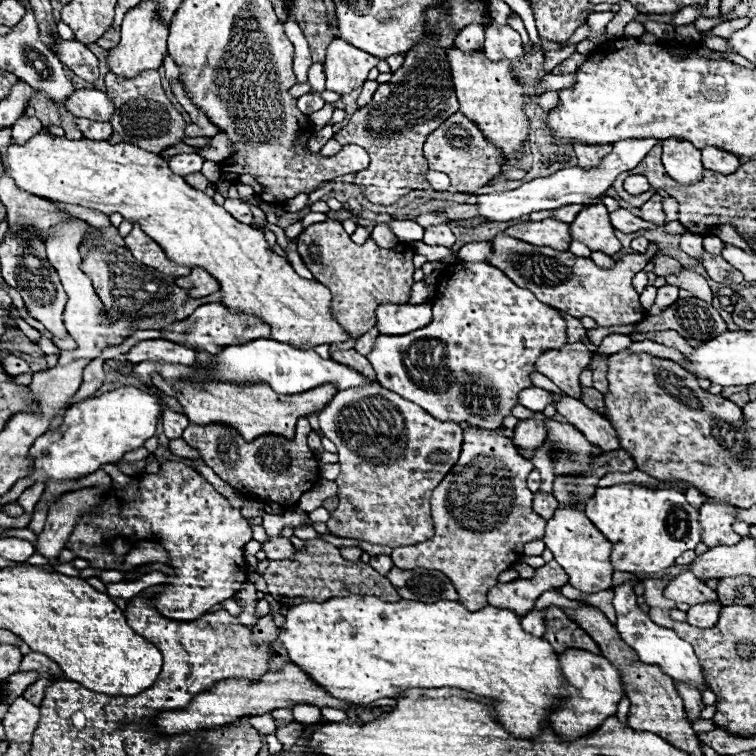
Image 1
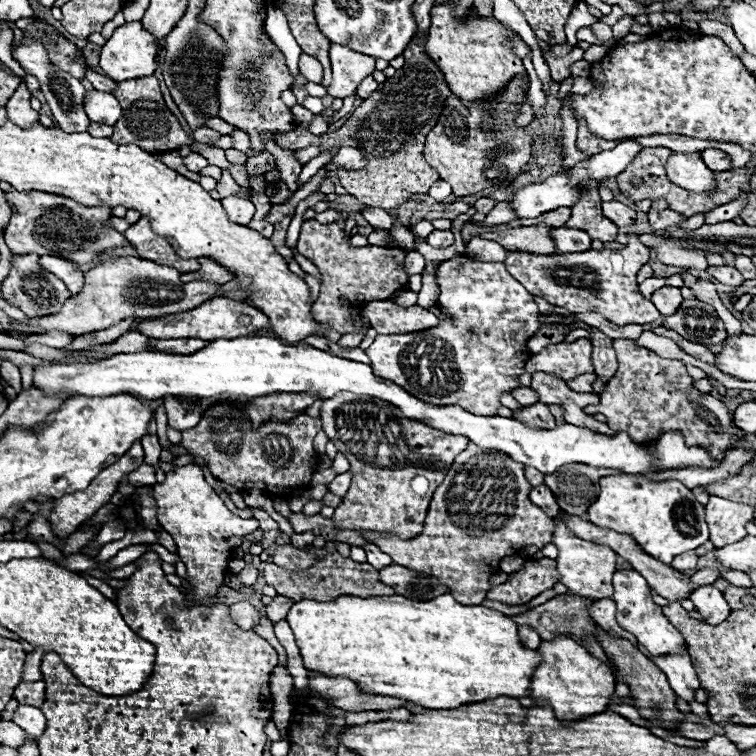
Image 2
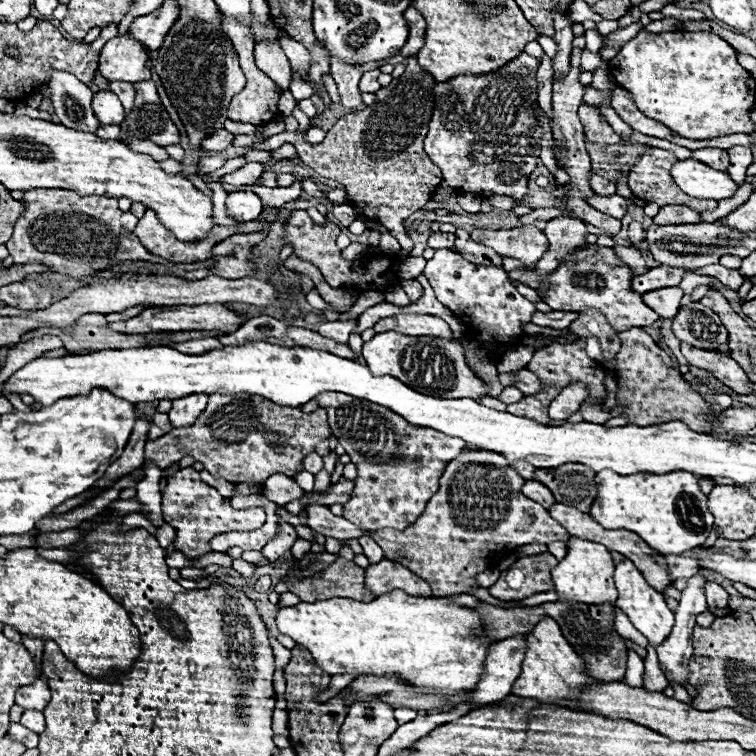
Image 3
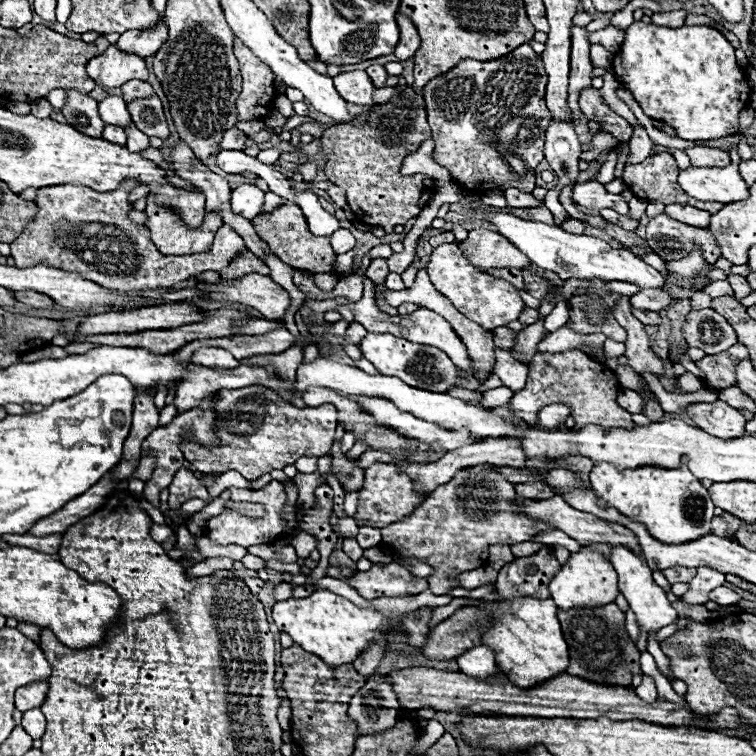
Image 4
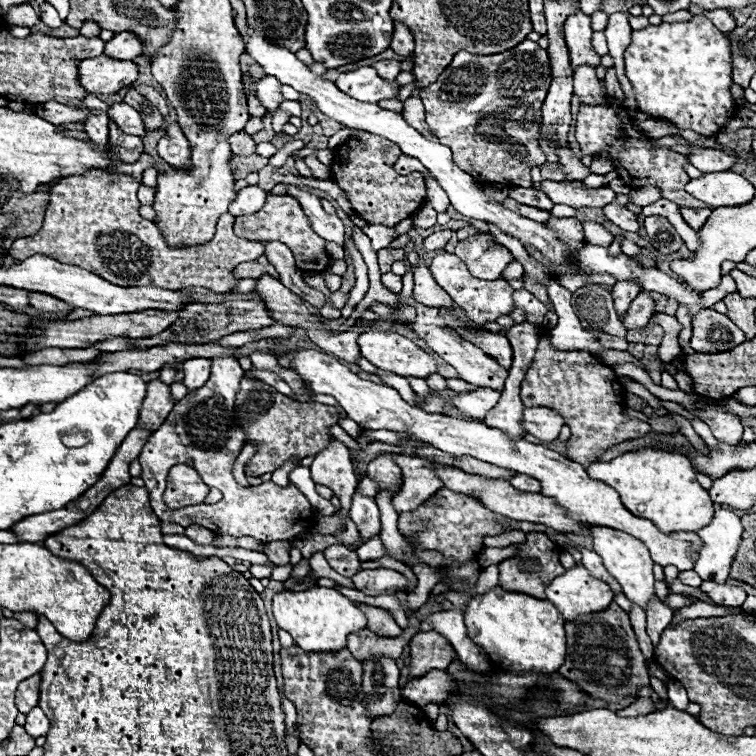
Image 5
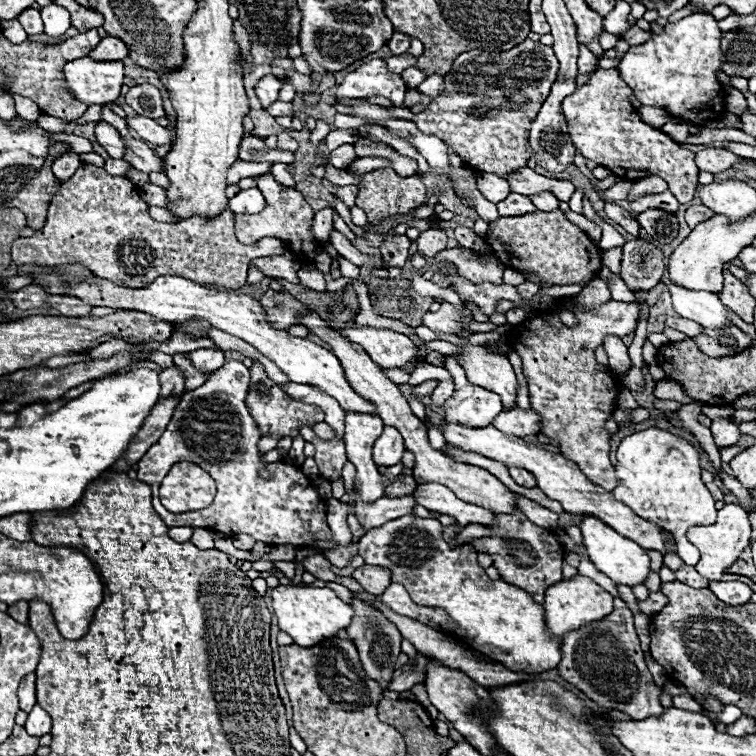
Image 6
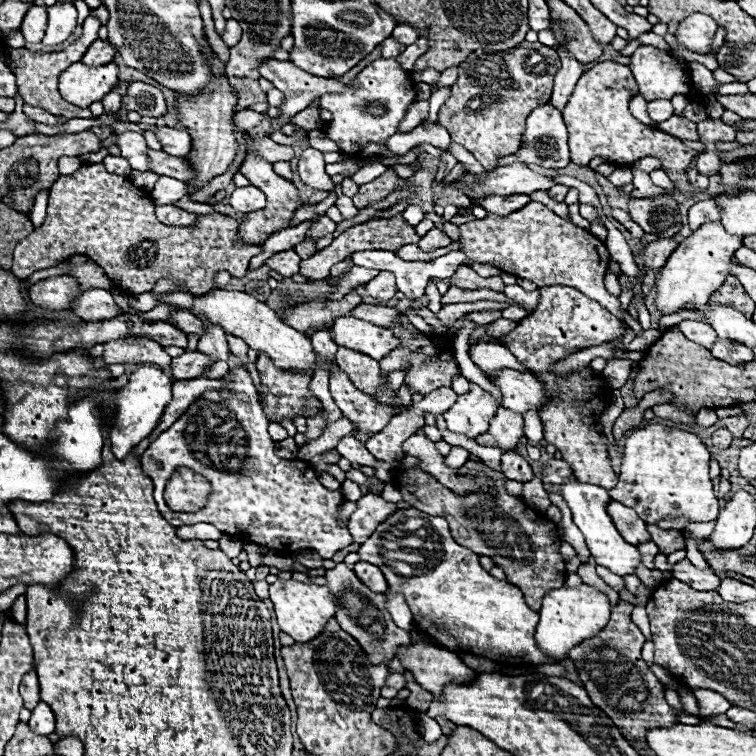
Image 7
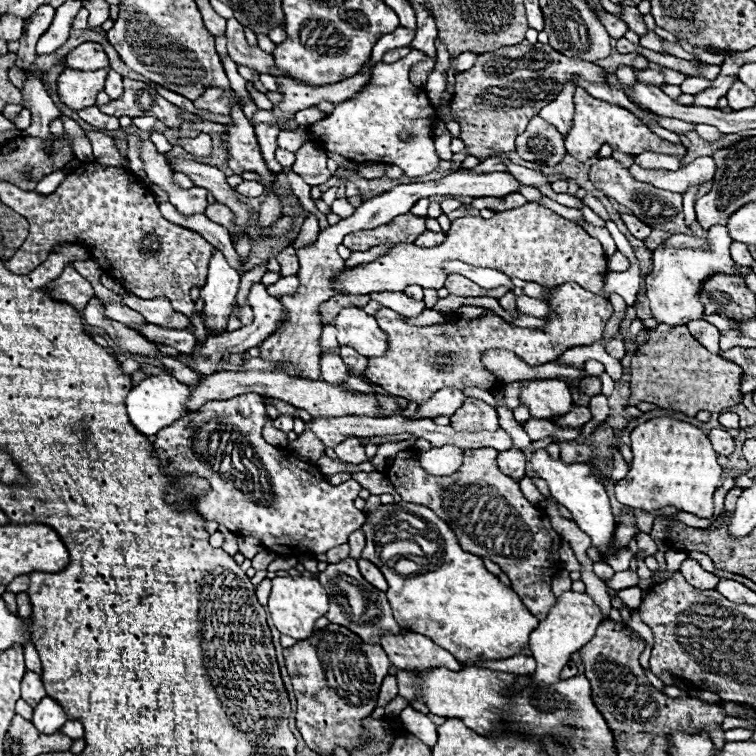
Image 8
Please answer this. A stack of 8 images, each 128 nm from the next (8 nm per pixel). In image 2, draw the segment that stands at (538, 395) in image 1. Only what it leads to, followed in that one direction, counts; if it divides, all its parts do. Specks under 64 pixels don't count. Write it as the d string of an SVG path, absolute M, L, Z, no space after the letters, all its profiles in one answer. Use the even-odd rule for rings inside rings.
M516 388L512 392L512 396L522 404L522 406L530 406L530 404L536 404L538 402L538 394L532 390L532 388Z

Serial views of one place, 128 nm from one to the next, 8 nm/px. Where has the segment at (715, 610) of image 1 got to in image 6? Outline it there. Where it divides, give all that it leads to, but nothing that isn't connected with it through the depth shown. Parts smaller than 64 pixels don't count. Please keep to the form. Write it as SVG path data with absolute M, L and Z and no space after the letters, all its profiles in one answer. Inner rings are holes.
M710 582L708 588L716 594L718 600L722 600L730 606L746 604L752 596L752 590L742 582Z

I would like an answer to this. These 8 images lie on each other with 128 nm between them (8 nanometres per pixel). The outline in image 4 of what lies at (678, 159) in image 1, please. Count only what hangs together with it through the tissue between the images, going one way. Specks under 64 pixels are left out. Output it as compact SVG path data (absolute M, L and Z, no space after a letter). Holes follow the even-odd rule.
M737 148L731 150L730 166L724 168L696 168L688 166L680 170L678 184L682 190L702 202L738 202L748 198L748 188L738 174L740 157Z

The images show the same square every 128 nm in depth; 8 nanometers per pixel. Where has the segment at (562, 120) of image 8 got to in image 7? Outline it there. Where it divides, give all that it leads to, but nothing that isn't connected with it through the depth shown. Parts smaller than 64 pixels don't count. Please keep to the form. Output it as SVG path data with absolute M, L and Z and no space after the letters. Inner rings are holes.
M556 48L556 52L560 54L560 60L562 60L562 66L560 70L556 72L554 76L554 92L552 92L552 104L558 108L558 110L564 110L570 94L574 92L574 86L578 82L578 78L582 76L582 64L578 60L574 60L564 48Z

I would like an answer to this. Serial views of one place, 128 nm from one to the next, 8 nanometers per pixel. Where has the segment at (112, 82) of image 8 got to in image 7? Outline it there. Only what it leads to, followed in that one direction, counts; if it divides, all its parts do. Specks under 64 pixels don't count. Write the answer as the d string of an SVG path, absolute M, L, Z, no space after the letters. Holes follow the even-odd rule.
M118 86L110 92L110 94L106 94L104 98L102 98L102 104L104 104L104 112L106 114L110 114L110 116L114 116L118 110L120 110L120 94L118 94Z

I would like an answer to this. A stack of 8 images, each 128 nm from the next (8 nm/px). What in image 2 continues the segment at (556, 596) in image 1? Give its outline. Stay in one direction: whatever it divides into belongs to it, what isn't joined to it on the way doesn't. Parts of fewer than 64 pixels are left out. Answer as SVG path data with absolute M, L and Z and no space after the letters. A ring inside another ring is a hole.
M487 598L482 602L483 606L492 608L494 610L498 610L507 616L516 616L516 614L522 614L522 612L528 612L528 608L530 606L508 606L506 604L502 604L500 602L488 600ZM594 600L588 608L590 608L590 616L596 624L600 624L604 630L618 634L622 638L628 638L632 644L636 644L636 638L616 624L616 604L612 600Z

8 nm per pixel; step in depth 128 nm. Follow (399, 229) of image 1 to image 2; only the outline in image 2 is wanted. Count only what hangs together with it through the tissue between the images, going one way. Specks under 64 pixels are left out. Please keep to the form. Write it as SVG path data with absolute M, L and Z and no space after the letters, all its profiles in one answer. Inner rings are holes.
M366 208L364 212L364 218L368 220L368 224L372 224L374 228L380 228L380 230L388 230L390 226L394 226L394 218L382 210L374 210L374 208ZM420 220L420 222L414 222L410 224L410 232L416 236L416 238L426 238L430 232L432 232L432 224L428 220Z

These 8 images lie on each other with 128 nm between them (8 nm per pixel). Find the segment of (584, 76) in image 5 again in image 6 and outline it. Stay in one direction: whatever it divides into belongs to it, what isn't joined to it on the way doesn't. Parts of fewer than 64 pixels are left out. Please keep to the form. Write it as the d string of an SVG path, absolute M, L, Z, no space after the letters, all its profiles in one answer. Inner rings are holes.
M580 48L580 56L578 56L578 74L590 74L598 68L598 58L586 48Z

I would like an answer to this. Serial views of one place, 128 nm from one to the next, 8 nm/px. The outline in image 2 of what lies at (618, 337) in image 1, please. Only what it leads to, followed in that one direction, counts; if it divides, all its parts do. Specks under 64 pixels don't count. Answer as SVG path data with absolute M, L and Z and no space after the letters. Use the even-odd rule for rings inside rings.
M652 332L642 334L642 336L636 340L636 344L642 344L642 346L650 348L652 352L656 352L656 354L662 356L662 358L676 358L676 360L682 360L684 364L692 364L692 366L698 366L698 368L704 366L702 370L708 368L708 364L702 364L700 360L696 360L696 358L688 356L686 352L682 352L672 340L662 338L662 336L656 336L656 334L652 334Z

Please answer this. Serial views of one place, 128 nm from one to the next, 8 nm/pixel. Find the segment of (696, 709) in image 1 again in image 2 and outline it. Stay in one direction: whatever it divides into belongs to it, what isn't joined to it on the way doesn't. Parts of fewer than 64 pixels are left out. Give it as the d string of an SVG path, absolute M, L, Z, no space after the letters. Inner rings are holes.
M638 645L638 648L668 676L668 682L678 698L686 702L694 702L694 692L700 688L700 682L688 654L653 657L644 646Z

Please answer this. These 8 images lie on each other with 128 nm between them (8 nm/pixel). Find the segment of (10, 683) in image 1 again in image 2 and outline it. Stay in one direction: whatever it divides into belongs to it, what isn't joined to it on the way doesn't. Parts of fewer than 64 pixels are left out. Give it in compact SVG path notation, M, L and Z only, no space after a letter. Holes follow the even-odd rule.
M34 648L24 662L24 672L22 672L22 682L36 682L42 680L42 672L40 672L40 662L42 662L44 650L42 648Z

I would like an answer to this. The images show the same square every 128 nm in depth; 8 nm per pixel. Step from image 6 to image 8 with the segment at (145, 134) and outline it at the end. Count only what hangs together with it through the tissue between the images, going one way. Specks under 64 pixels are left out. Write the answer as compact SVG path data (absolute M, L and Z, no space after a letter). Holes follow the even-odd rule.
M200 134L196 138L180 138L178 146L194 156L210 156L212 154L212 140L208 134Z

